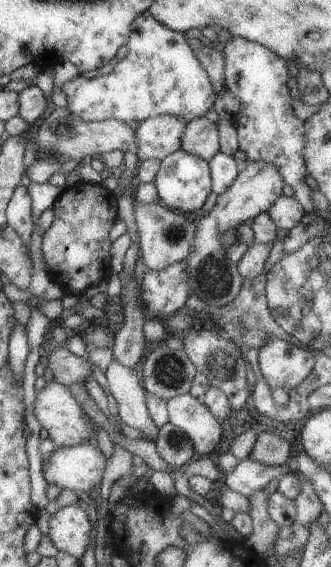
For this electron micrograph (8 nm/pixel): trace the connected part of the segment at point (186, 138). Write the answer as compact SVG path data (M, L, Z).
M206 117L187 121L182 134L181 149L208 162L219 152L216 125Z

